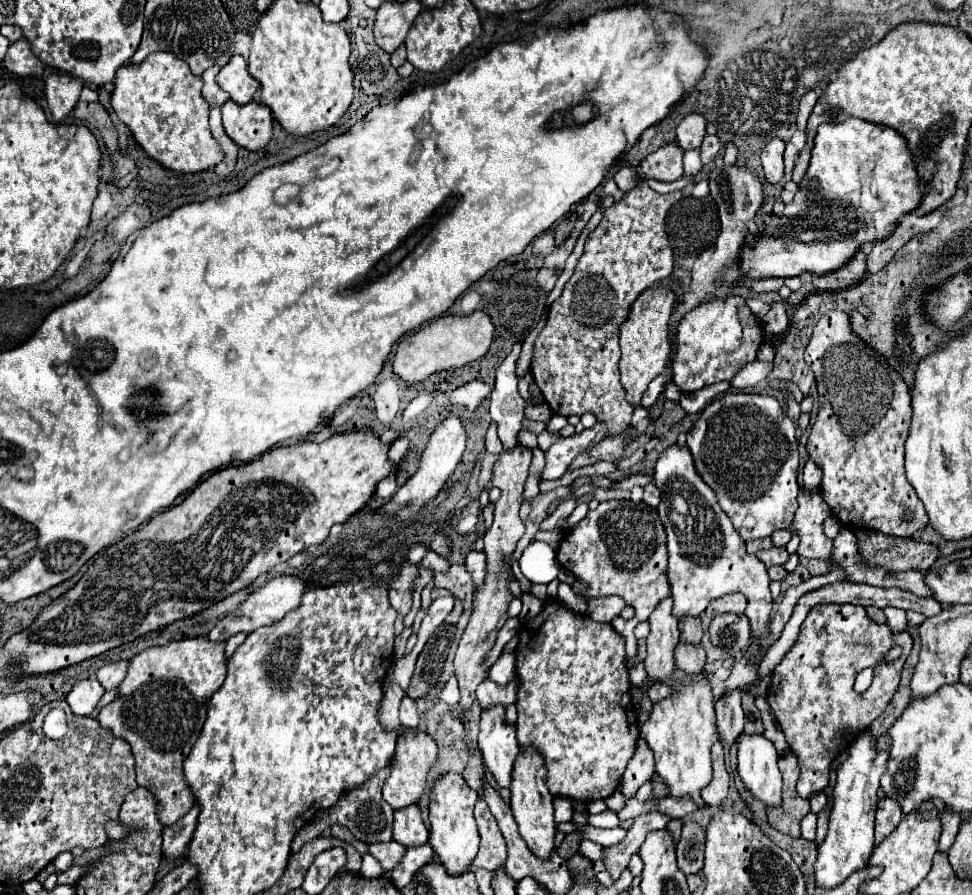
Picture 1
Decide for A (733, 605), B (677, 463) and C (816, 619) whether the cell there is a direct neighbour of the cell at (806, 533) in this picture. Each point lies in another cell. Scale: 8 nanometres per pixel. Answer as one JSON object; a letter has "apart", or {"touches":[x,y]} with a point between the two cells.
{"A":"apart","B":"apart","C":"apart"}

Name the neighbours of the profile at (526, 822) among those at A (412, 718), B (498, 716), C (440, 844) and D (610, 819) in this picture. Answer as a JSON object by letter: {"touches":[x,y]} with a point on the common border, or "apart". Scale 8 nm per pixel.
{"A":"apart","B":{"touches":[513,768]},"C":"apart","D":"apart"}

